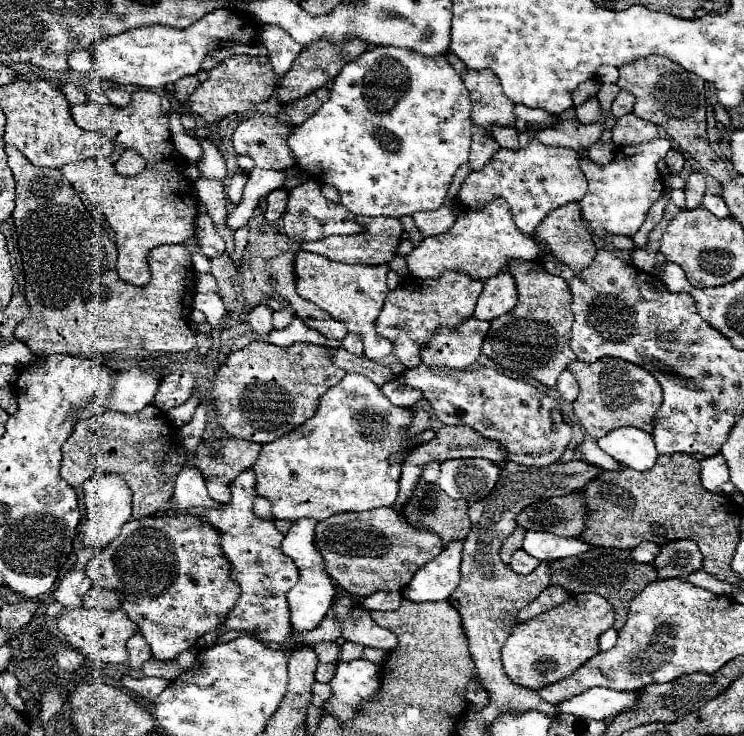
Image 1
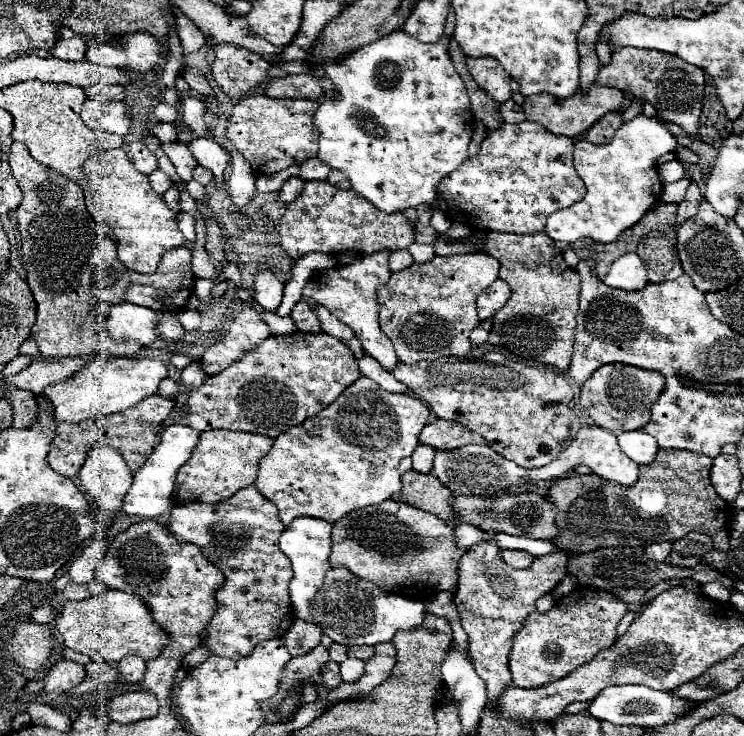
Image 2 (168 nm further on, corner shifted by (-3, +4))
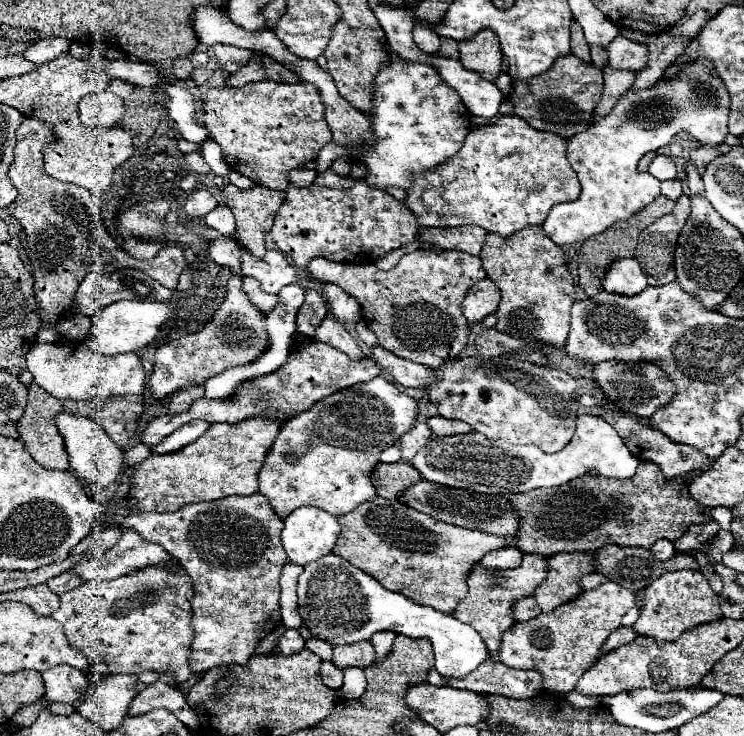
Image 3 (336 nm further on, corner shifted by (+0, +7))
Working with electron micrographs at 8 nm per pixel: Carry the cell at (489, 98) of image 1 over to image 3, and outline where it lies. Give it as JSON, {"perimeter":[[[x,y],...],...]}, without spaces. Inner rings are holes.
{"perimeter":[[[481,30],[475,38],[459,42],[461,64],[479,74],[481,78],[495,82],[501,72],[503,54],[499,48],[499,40],[491,30]]]}

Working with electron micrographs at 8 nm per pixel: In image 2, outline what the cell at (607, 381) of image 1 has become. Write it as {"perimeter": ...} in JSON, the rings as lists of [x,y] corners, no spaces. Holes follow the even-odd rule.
{"perimeter":[[[614,363],[596,369],[592,377],[582,385],[580,405],[588,411],[594,425],[598,427],[610,429],[614,433],[634,431],[634,429],[642,429],[648,423],[650,407],[660,397],[662,389],[664,389],[664,377],[660,373],[636,369],[624,363]]]}

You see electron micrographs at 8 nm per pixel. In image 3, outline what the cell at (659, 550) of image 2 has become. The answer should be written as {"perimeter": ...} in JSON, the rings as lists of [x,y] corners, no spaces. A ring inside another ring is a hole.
{"perimeter":[[[657,540],[653,546],[651,546],[651,552],[657,560],[669,560],[673,554],[675,554],[675,546],[673,542],[669,540]]]}

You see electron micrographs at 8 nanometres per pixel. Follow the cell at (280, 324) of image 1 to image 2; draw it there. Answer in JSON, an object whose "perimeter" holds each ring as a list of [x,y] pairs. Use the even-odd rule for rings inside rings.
{"perimeter":[[[300,301],[292,309],[290,317],[292,317],[294,325],[304,333],[320,333],[322,331],[322,325],[320,325],[320,319],[318,319],[314,307],[310,307],[310,303],[306,303],[306,301]]]}

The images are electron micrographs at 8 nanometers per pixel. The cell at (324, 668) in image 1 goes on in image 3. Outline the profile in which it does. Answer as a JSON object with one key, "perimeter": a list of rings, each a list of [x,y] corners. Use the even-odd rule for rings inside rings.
{"perimeter":[[[333,662],[321,664],[321,678],[323,678],[323,684],[333,690],[339,690],[343,684],[343,672]]]}

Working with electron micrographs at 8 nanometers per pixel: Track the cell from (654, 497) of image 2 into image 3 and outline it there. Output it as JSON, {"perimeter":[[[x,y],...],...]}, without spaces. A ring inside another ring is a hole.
{"perimeter":[[[641,460],[639,468],[633,478],[629,480],[615,480],[615,478],[603,478],[603,476],[579,476],[563,486],[555,488],[537,488],[531,492],[521,492],[511,496],[511,504],[517,508],[521,518],[521,530],[515,536],[515,546],[523,552],[541,554],[541,556],[553,556],[559,552],[595,552],[603,548],[605,544],[617,544],[617,546],[643,546],[651,548],[655,540],[665,538],[675,542],[683,536],[683,532],[689,528],[689,524],[703,524],[711,520],[711,508],[697,504],[693,496],[689,494],[689,484],[703,472],[689,472],[689,480],[683,478],[665,478],[661,470],[649,460]]]}

